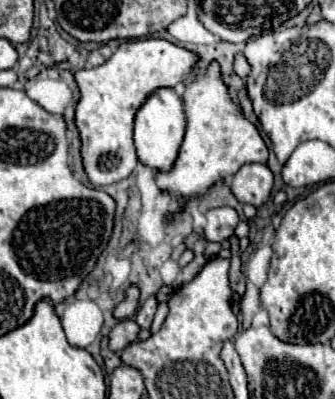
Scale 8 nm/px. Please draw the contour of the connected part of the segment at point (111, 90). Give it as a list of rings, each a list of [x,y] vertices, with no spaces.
[[[137,39],[121,43],[103,65],[75,71],[81,95],[75,107],[75,125],[81,137],[83,169],[93,187],[105,187],[131,175],[139,163],[133,149],[135,111],[157,87],[175,87],[175,83],[187,81],[195,59],[195,53],[165,39]]]

